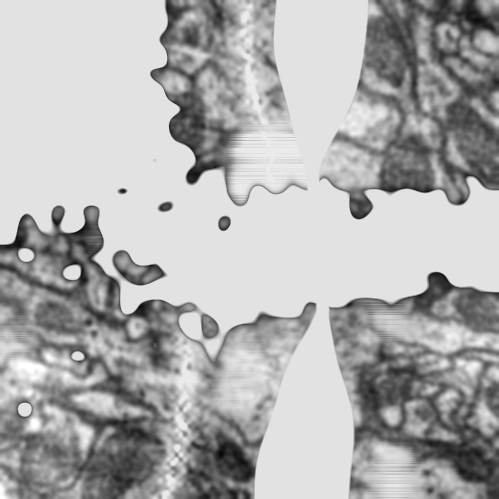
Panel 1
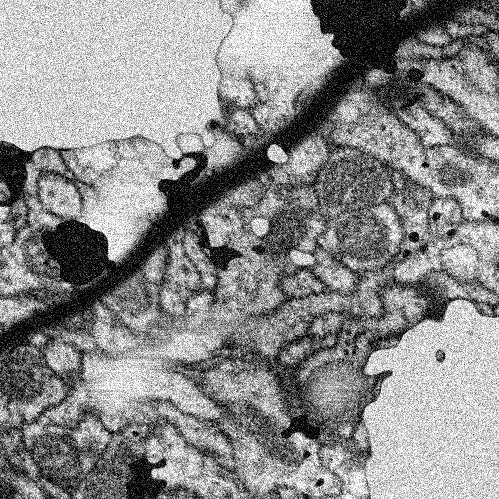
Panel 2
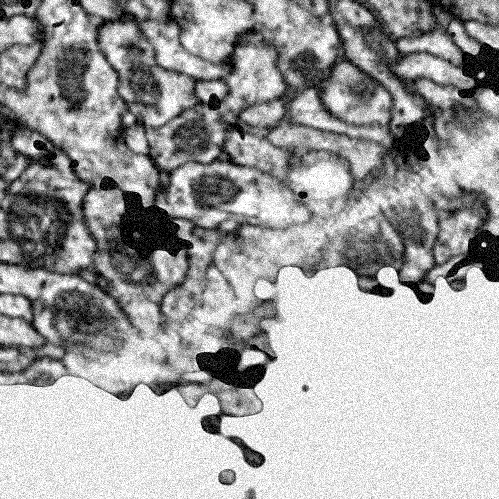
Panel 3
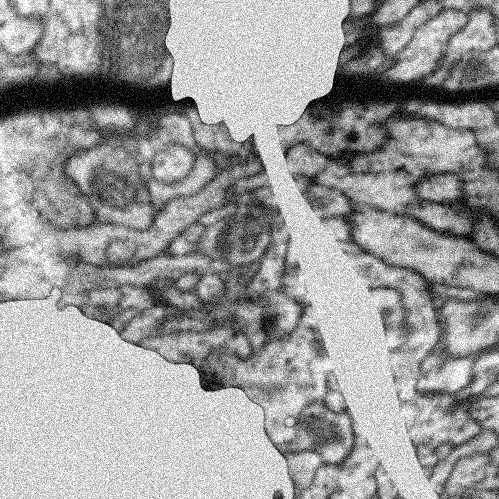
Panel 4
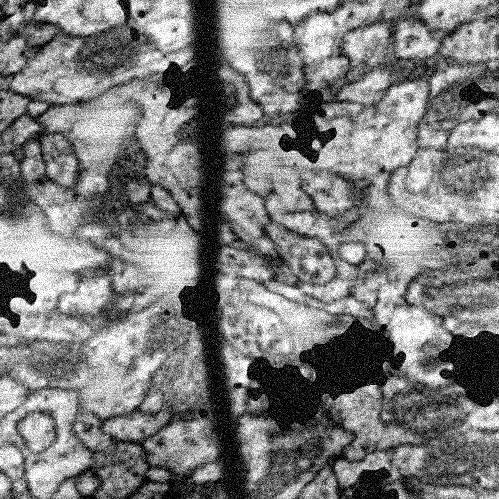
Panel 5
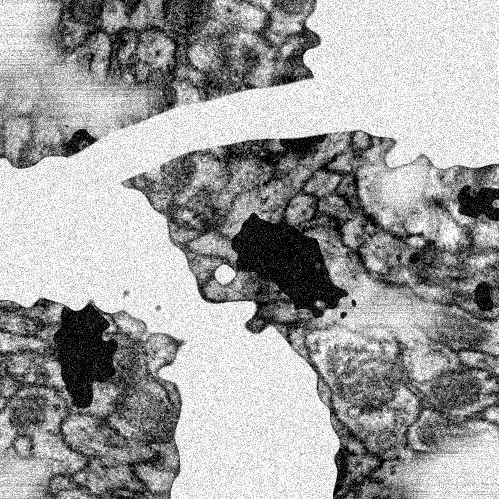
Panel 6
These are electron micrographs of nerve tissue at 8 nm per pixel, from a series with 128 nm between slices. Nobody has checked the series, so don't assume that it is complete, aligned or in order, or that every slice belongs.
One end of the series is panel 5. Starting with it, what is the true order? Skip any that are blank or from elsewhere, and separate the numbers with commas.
5, 6, 4, 1, 3, 2

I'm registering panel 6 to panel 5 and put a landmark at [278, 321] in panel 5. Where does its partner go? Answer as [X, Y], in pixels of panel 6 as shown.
[296, 337]

